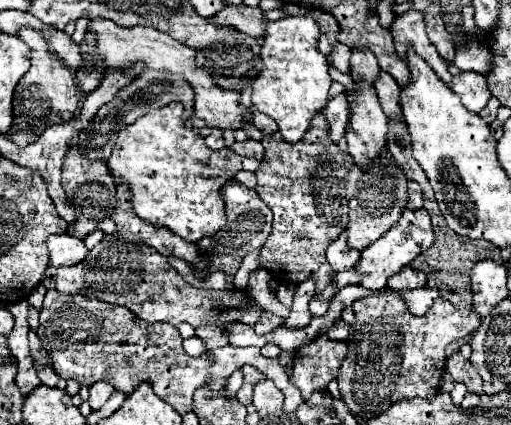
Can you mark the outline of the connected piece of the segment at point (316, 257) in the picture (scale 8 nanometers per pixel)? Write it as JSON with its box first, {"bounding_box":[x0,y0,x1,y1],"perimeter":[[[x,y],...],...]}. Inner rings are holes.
{"bounding_box":[255,115,353,293],"perimeter":[[[323,115],[311,123],[313,131],[299,143],[287,143],[281,133],[263,137],[265,155],[257,169],[255,191],[273,211],[273,231],[261,249],[257,269],[267,269],[277,281],[301,283],[313,279],[317,293],[333,279],[333,271],[325,259],[325,249],[345,231],[349,199],[345,197],[345,175],[351,171],[353,157],[343,153],[329,137],[329,123]]]}

